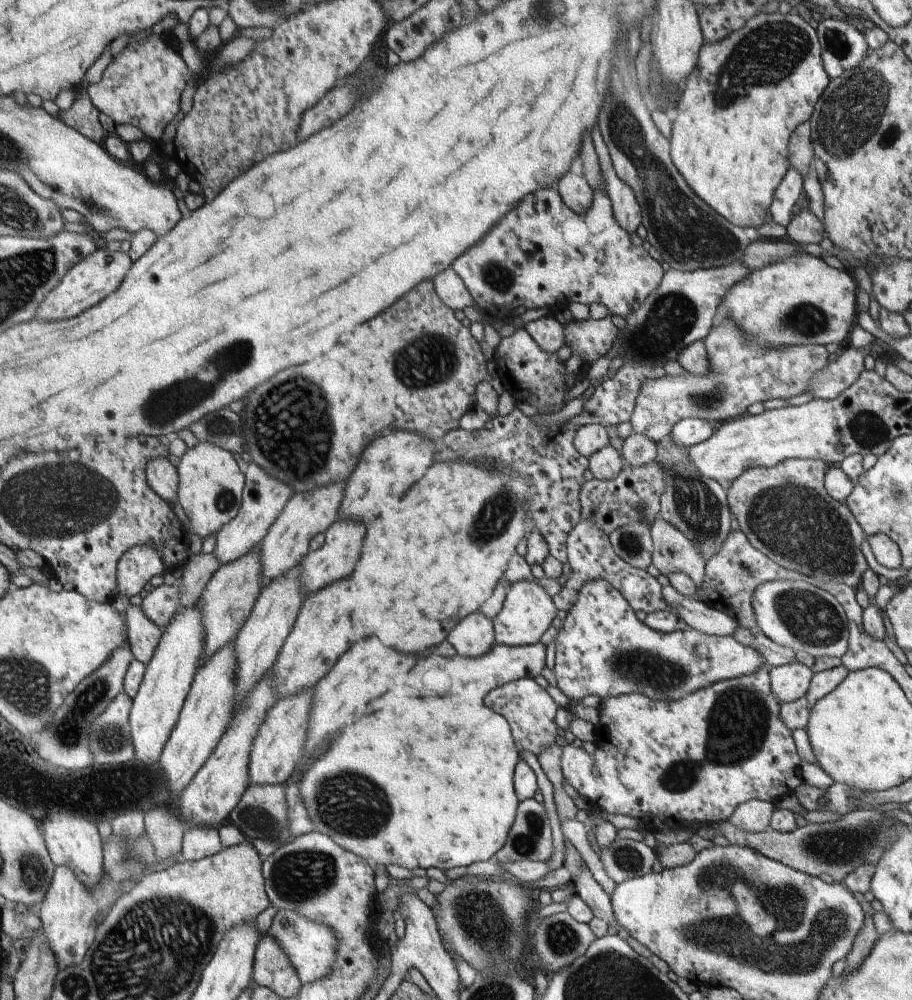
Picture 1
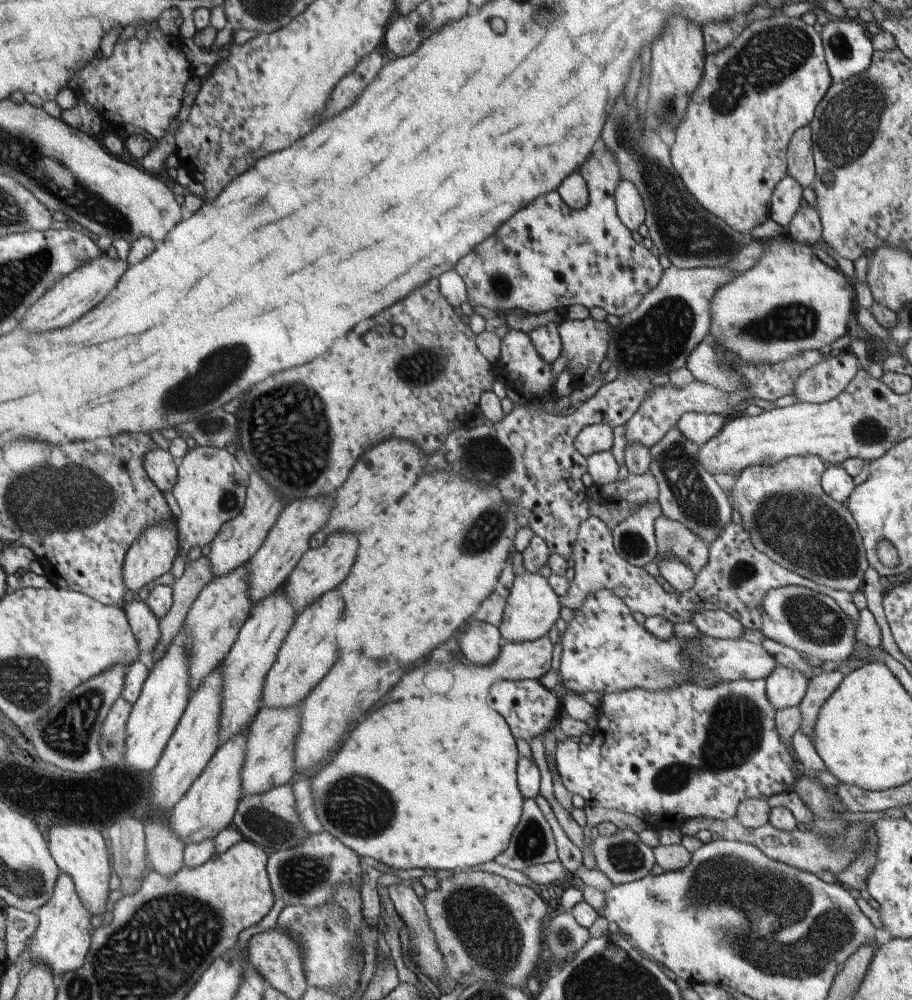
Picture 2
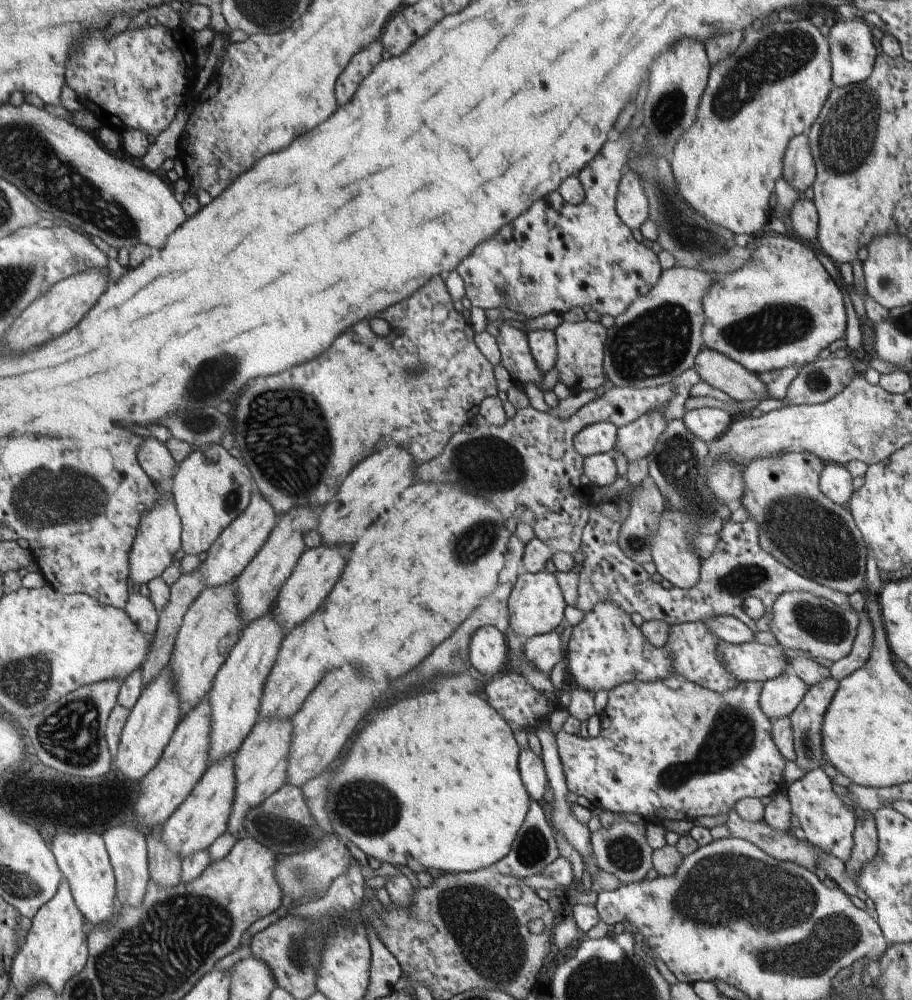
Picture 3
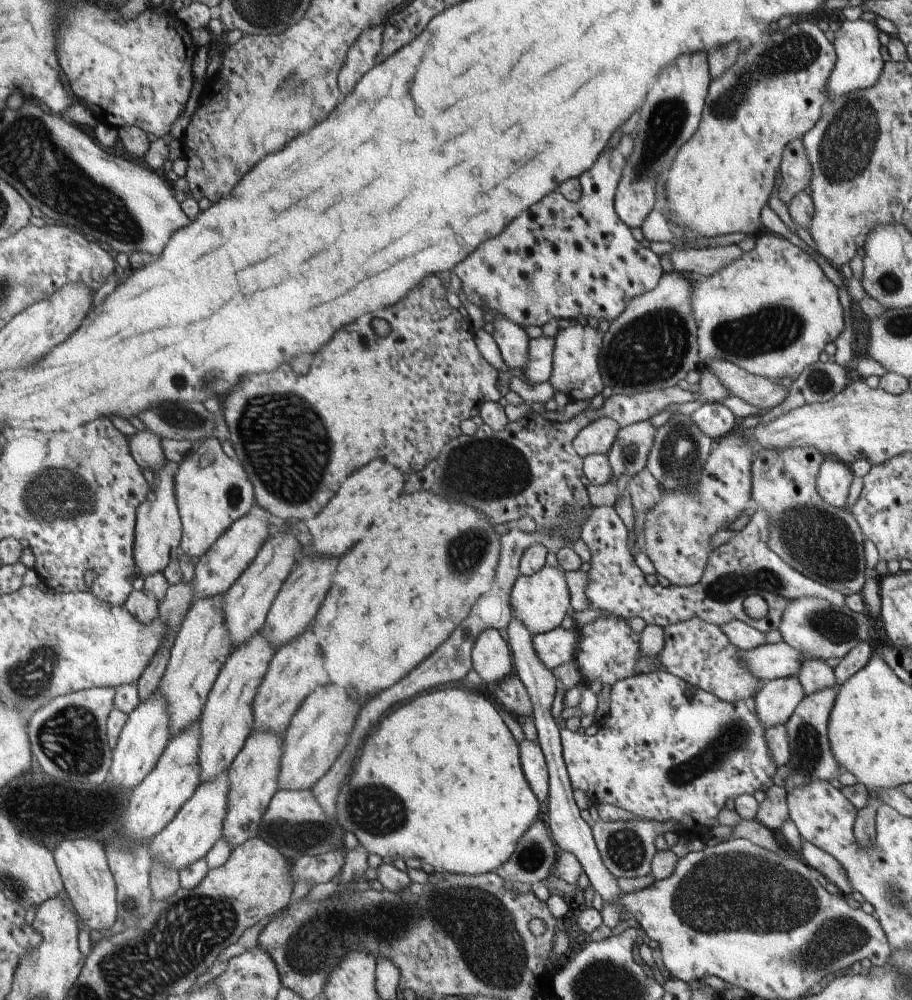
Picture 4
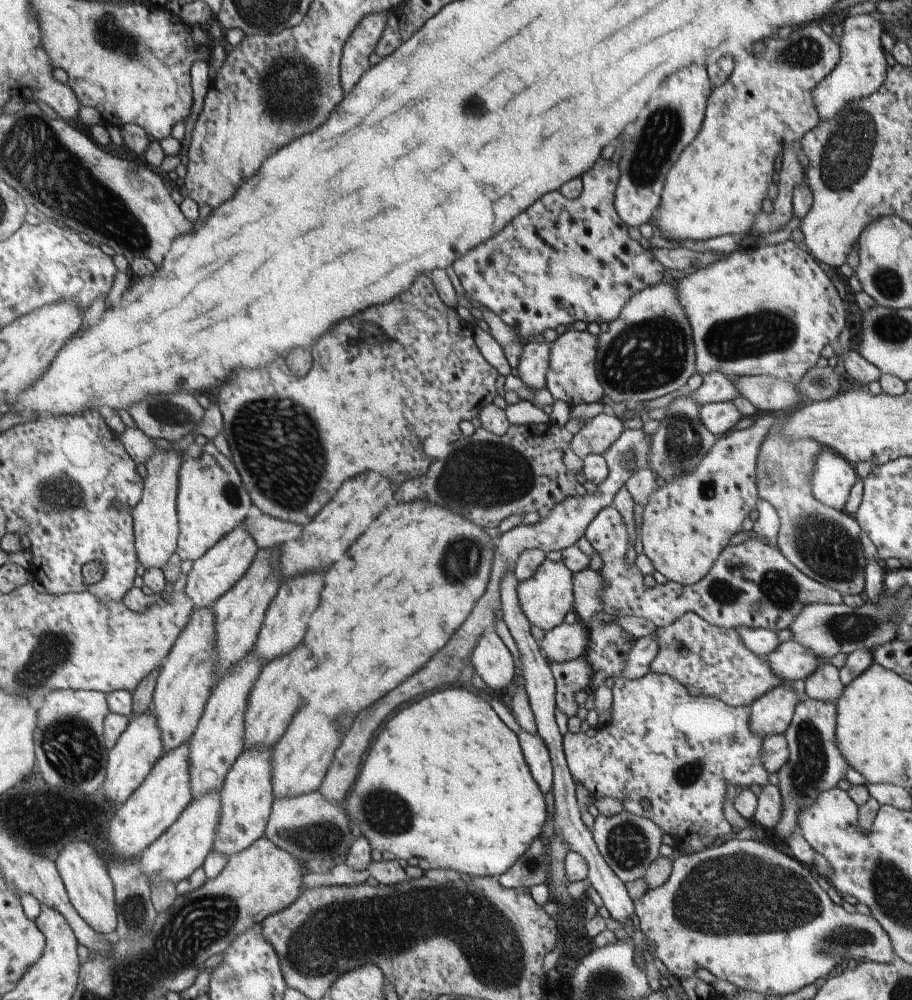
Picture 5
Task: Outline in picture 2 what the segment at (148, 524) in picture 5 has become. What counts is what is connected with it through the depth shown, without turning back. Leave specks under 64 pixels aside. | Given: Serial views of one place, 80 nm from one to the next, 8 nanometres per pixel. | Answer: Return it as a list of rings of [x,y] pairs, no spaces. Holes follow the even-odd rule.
[[[173,517],[172,520],[162,522],[162,524],[152,524],[152,527],[149,527],[132,544],[123,564],[123,578],[128,586],[128,592],[138,593],[141,588],[169,572],[178,554],[179,530],[177,529],[176,519]]]

